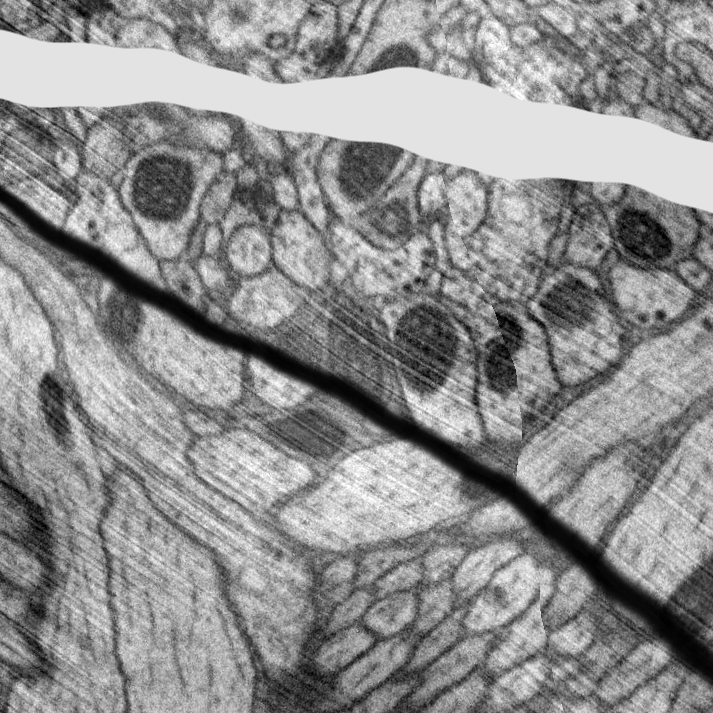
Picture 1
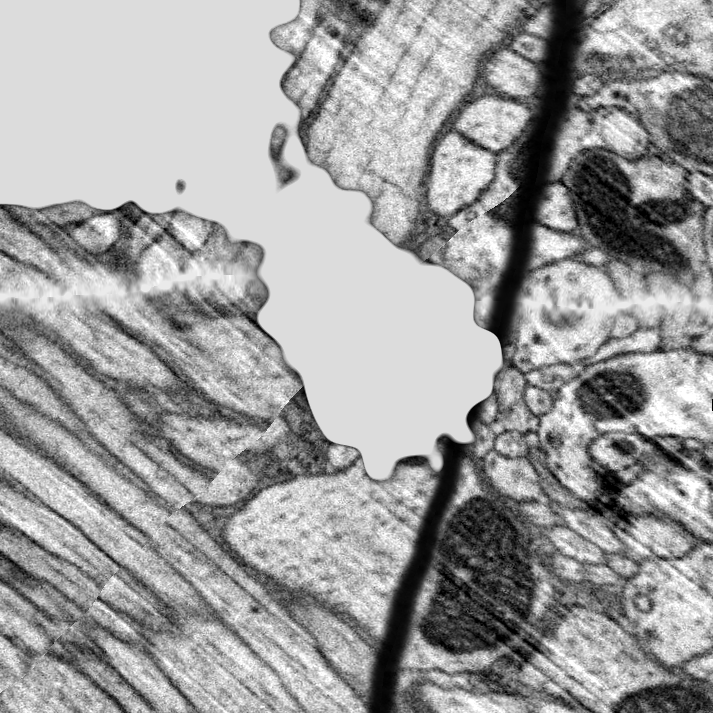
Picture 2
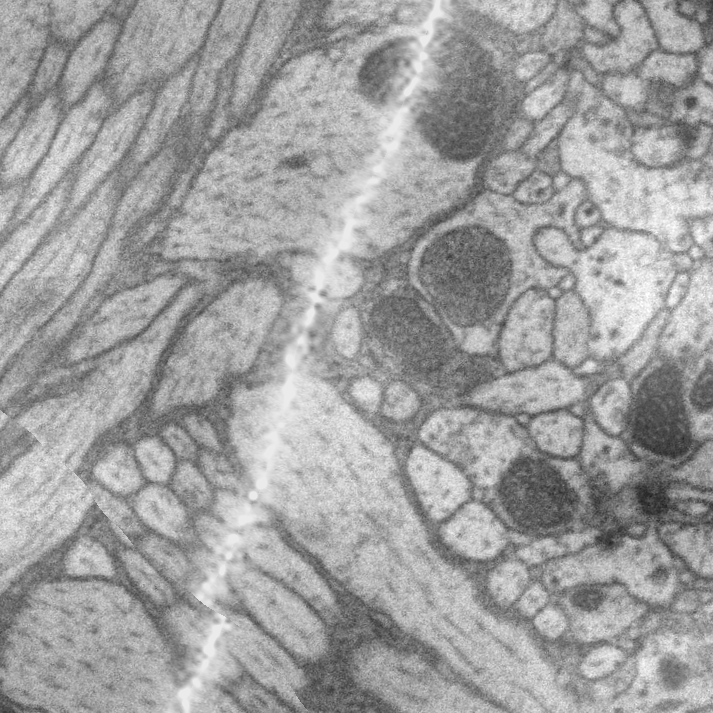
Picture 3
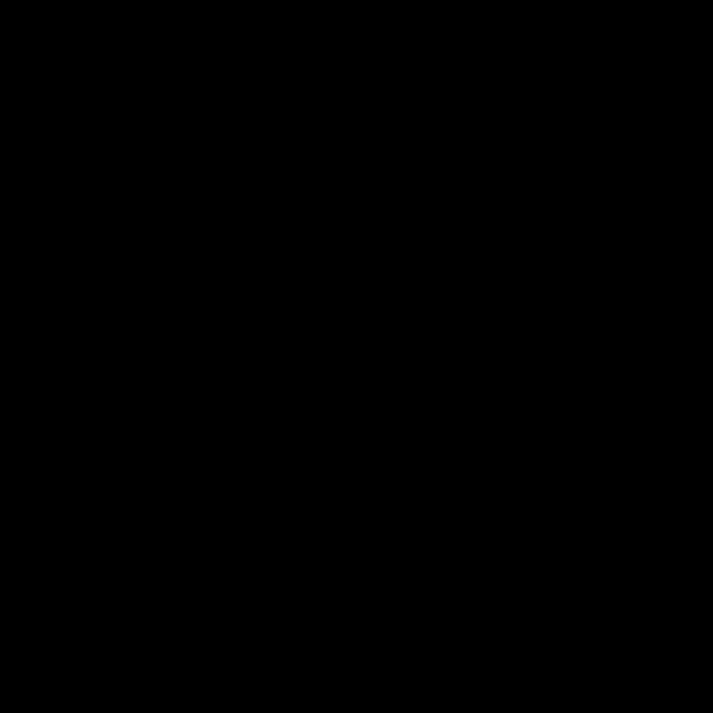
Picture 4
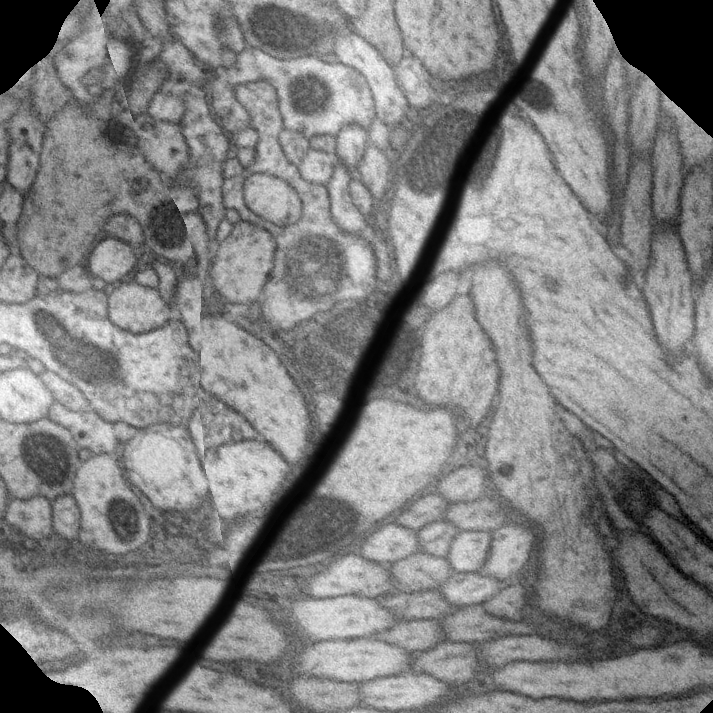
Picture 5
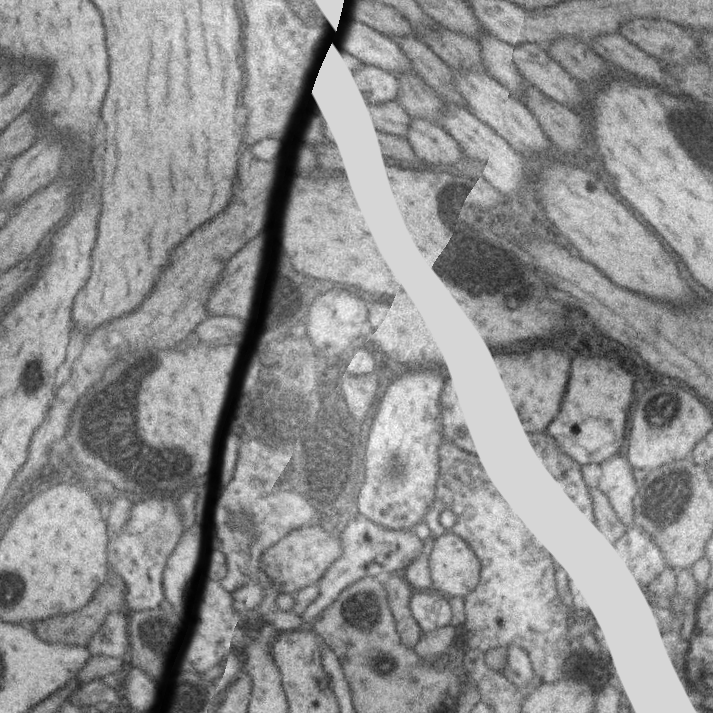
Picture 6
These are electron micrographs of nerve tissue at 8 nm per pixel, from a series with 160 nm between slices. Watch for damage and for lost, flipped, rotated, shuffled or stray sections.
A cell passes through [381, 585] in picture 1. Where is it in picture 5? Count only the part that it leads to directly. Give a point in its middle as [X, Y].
[436, 538]

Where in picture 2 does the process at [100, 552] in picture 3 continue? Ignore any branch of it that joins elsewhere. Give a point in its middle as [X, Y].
[96, 237]

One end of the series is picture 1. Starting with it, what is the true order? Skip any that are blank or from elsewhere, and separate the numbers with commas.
1, 6, 5, 3, 2

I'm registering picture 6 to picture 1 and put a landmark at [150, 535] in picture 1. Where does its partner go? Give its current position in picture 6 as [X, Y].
[140, 221]

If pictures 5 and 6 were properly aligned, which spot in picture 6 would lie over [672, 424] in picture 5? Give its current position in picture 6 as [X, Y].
[178, 87]

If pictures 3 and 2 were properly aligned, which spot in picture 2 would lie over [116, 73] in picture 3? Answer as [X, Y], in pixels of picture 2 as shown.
[217, 709]

